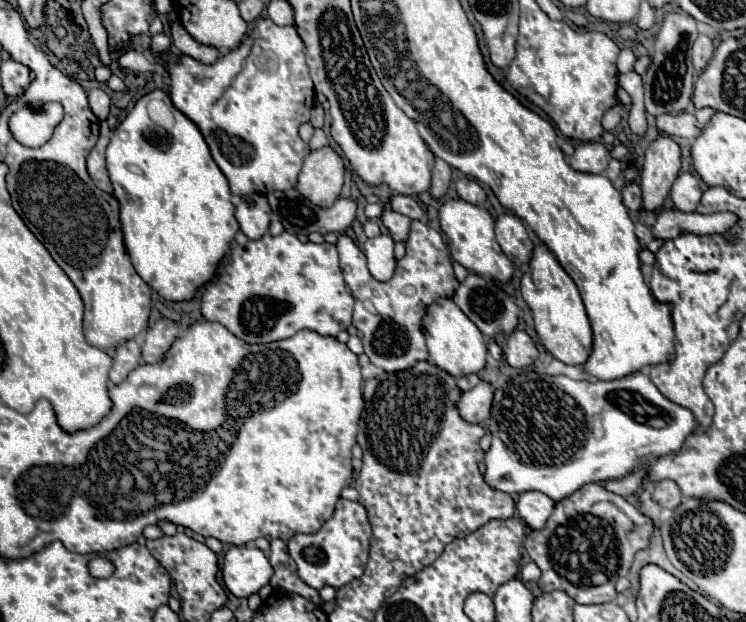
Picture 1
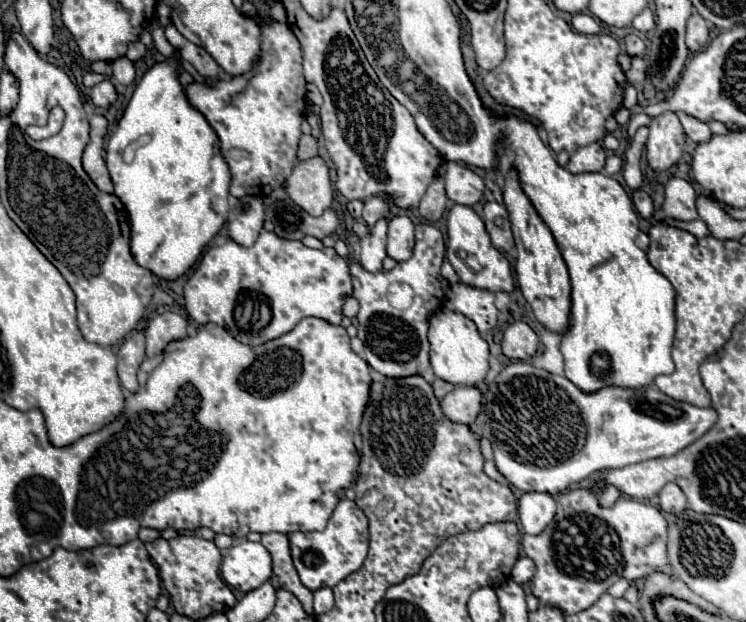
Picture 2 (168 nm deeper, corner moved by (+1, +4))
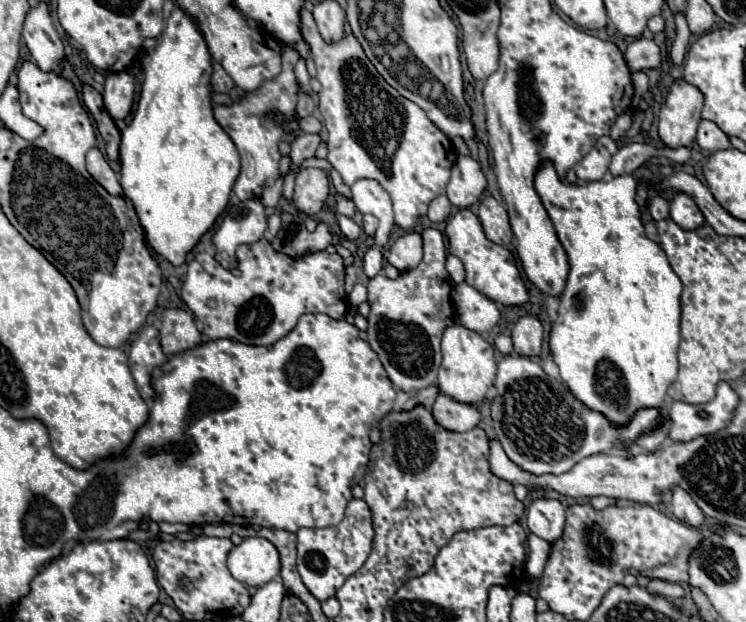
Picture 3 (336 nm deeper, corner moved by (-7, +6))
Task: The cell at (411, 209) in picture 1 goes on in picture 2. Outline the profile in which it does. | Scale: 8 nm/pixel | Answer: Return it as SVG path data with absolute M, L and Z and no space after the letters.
M372 196L364 202L362 218L366 220L368 226L374 226L380 218L386 218L388 212L390 212L390 208L388 208L388 202L386 202L386 196Z

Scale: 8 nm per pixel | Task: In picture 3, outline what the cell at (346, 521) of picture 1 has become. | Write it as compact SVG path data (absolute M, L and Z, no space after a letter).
M352 498L346 506L346 516L340 524L330 528L300 528L296 532L298 536L298 572L302 576L304 586L310 590L310 594L324 602L332 596L336 596L338 588L346 582L350 574L354 574L370 556L372 550L372 514L364 500Z

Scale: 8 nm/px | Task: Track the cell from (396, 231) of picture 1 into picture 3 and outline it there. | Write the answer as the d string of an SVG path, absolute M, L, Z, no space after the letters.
M406 232L400 236L390 252L386 254L388 264L392 264L400 274L416 268L422 258L422 238L418 232Z

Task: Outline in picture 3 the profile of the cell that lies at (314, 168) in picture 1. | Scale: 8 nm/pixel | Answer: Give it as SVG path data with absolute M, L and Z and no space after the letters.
M306 168L296 174L296 188L294 188L294 206L298 212L306 216L316 216L328 198L328 176L320 168Z

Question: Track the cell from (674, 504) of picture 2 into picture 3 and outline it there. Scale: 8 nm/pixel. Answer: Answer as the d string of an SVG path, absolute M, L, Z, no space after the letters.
M680 486L672 488L672 514L694 528L700 528L706 522L706 516L702 514L702 510L696 506L696 502L690 498L690 494L686 490L680 490Z

